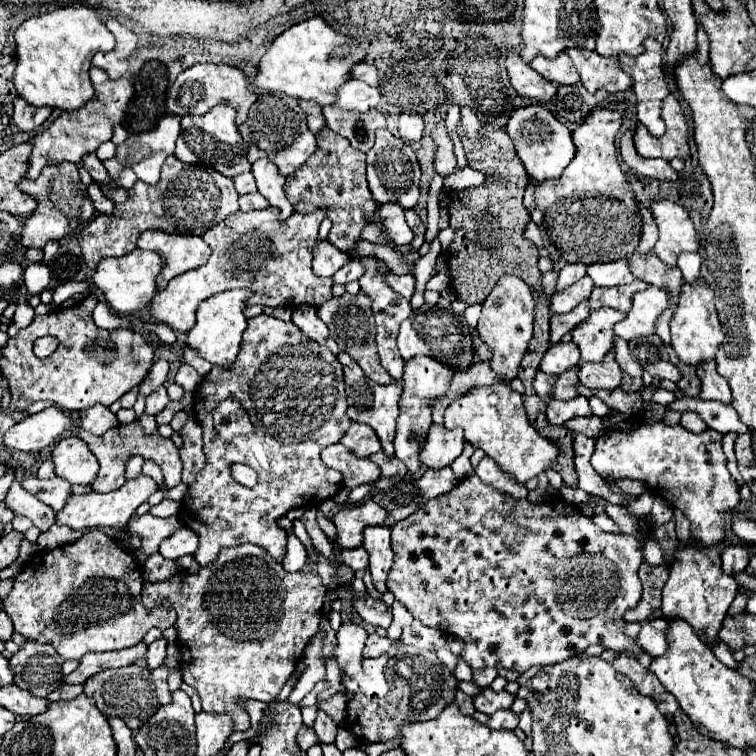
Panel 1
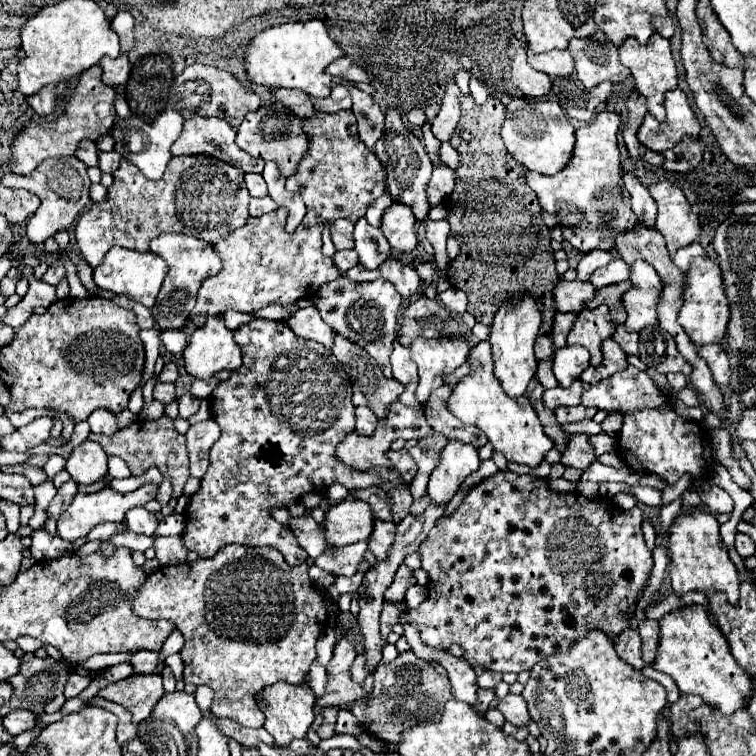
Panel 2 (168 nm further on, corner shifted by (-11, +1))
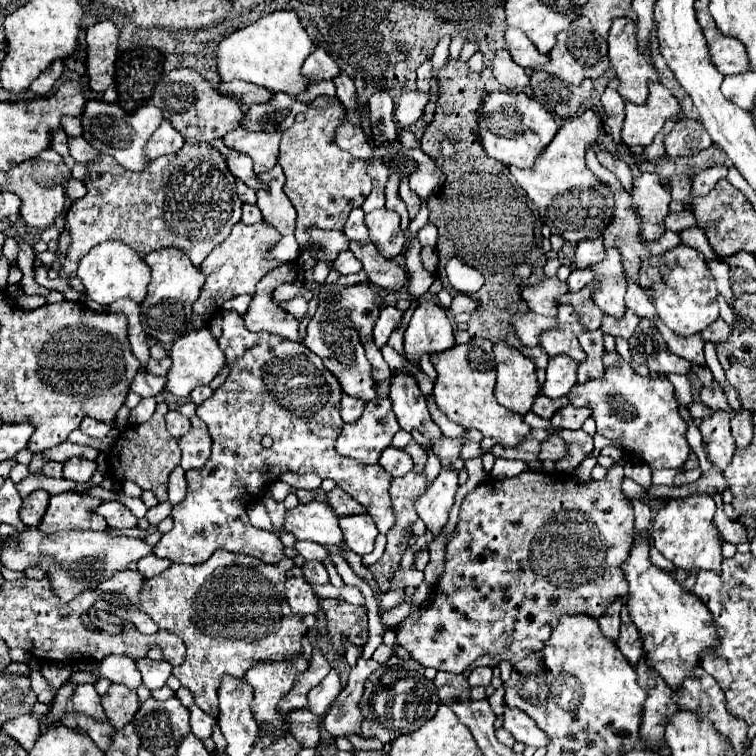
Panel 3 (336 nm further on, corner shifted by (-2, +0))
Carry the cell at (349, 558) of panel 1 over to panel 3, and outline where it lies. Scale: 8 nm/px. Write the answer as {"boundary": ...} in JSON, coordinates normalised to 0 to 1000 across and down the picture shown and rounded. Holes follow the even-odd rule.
{"boundary":[[[392,717],[392,720],[389,720],[389,728],[392,728],[402,741],[423,741],[423,743],[429,743],[429,741],[437,738],[431,725],[421,722],[421,720],[413,720],[413,717]]]}

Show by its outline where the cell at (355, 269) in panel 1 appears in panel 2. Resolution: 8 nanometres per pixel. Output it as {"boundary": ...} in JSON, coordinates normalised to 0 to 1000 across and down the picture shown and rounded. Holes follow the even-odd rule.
{"boundary":[[[475,290],[470,295],[470,332],[475,337],[475,351],[483,356],[499,356],[517,335],[512,316],[507,313],[504,303],[491,300],[485,290]]]}

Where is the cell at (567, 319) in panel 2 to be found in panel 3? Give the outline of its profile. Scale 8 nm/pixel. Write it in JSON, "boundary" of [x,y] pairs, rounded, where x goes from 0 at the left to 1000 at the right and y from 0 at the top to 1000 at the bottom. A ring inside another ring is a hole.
{"boundary":[[[696,413],[696,415],[683,415],[677,418],[675,429],[680,431],[683,444],[688,447],[688,452],[693,458],[712,458],[712,442],[720,437],[728,437],[735,431],[735,421],[725,421],[725,418],[714,418],[706,413]]]}

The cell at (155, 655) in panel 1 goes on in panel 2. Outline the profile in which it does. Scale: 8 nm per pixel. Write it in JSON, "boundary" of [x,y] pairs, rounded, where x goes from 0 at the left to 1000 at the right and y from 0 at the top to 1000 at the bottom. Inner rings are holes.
{"boundary":[[[184,861],[173,877],[179,882],[179,890],[202,890],[208,885],[210,861]]]}

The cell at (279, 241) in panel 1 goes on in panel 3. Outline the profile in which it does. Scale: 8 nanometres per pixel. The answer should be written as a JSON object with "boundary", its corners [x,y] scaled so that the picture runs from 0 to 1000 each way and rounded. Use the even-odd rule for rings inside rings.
{"boundary":[[[315,294],[304,312],[267,347],[265,357],[272,365],[272,373],[267,378],[265,394],[257,399],[257,413],[254,413],[254,431],[267,434],[278,423],[278,418],[296,402],[296,397],[304,397],[317,389],[331,389],[336,392],[339,376],[344,373],[347,365],[352,365],[362,352],[368,352],[365,344],[352,341],[352,331],[365,323],[368,307],[357,302],[349,294],[341,294],[336,299],[328,299],[323,294]]]}

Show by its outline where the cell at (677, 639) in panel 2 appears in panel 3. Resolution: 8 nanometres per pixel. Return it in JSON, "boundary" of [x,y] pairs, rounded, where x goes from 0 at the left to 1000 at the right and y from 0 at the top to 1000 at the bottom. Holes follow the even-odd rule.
{"boundary":[[[841,704],[831,741],[823,746],[823,757],[833,772],[831,778],[831,807],[852,849],[857,865],[857,881],[865,884],[876,897],[894,913],[907,894],[926,878],[926,865],[950,854],[944,828],[937,828],[939,810],[915,783],[905,780],[884,757],[873,754],[860,743],[860,704]]]}

